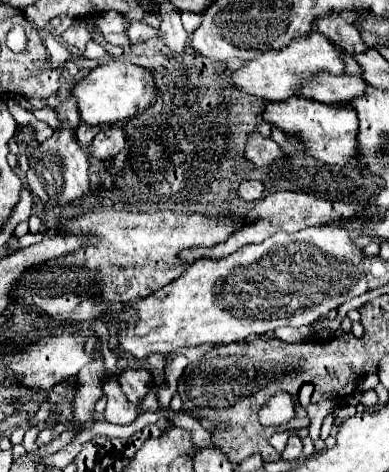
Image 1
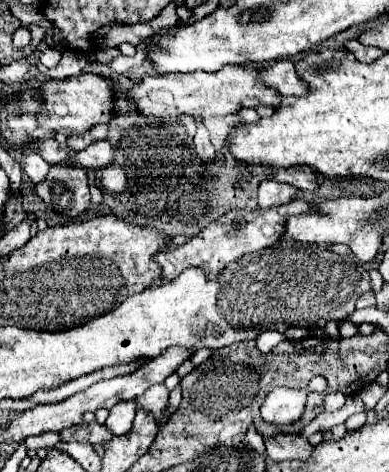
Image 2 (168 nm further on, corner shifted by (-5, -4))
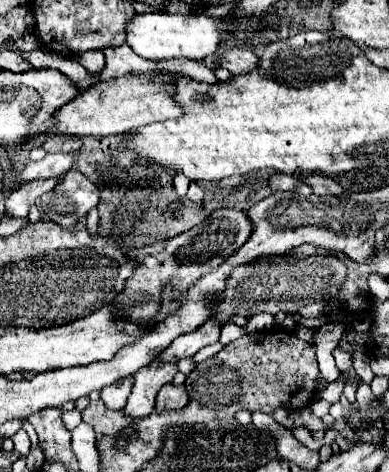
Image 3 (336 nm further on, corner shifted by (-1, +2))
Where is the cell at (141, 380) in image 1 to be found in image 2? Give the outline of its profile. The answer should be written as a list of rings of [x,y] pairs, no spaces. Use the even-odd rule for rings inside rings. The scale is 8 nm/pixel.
[[[162,383],[156,385],[156,389],[146,391],[146,395],[142,395],[142,399],[136,399],[136,407],[150,413],[156,419],[162,417],[166,403],[168,403],[168,389]]]

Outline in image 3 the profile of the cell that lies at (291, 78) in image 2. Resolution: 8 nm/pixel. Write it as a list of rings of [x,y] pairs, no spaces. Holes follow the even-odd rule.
[[[236,45],[230,51],[224,51],[220,55],[220,67],[228,69],[230,73],[248,73],[256,69],[258,63],[260,63],[260,57],[244,45]]]

